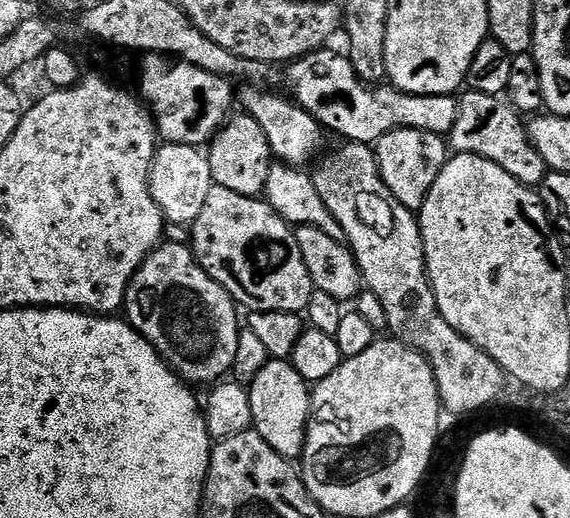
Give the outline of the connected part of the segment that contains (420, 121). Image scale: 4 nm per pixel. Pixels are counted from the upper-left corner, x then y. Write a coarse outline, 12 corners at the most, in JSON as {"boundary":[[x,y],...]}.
{"boundary":[[330,47],[285,66],[324,130],[448,135],[458,97],[368,87]]}

